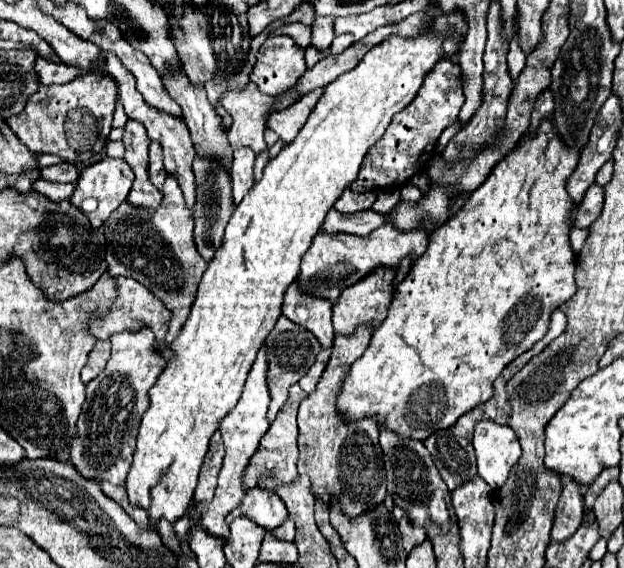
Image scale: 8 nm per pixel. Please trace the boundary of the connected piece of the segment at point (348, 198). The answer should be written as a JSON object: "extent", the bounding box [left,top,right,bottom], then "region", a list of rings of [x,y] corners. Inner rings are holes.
{"extent":[334,189,376,213],"region":[[[346,189],[338,203],[334,203],[334,209],[340,213],[354,213],[354,211],[364,211],[370,209],[376,201],[376,191],[364,191],[364,193],[354,193],[352,189]]]}

